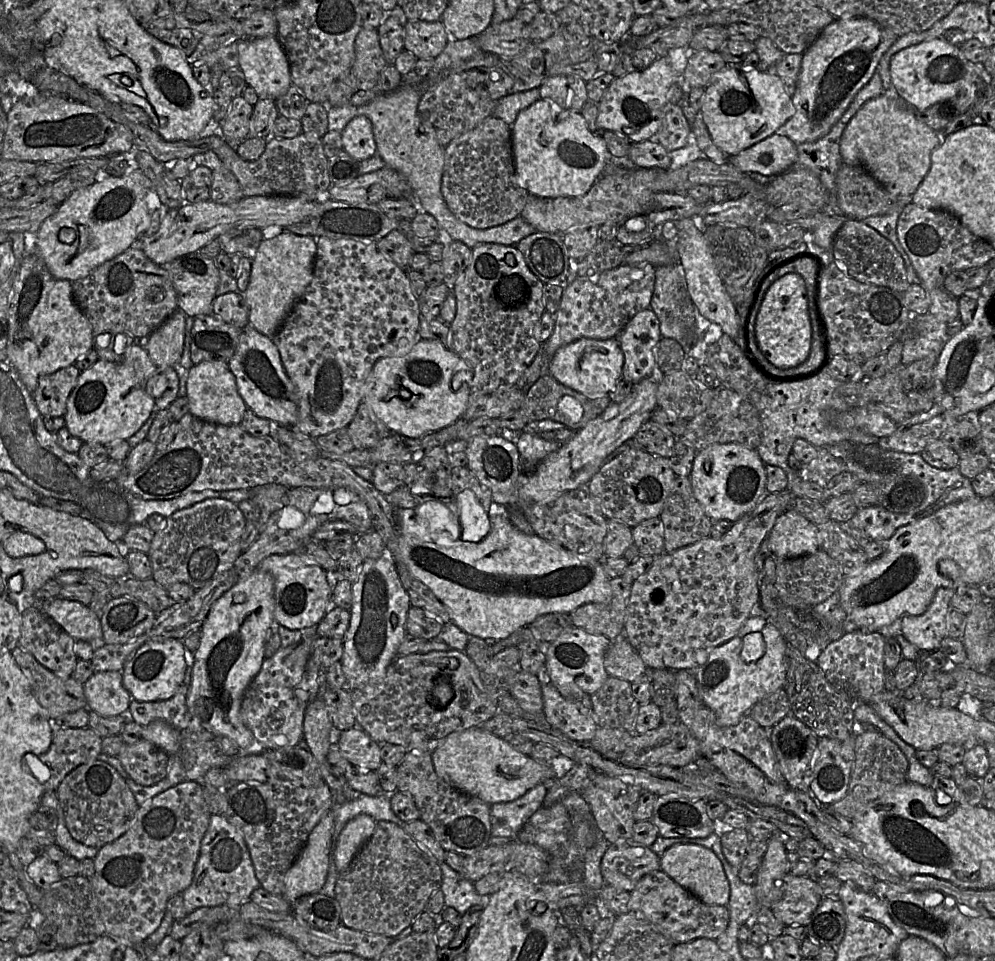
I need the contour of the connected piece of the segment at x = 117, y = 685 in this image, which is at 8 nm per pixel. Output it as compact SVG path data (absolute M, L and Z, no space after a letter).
M120 671L95 672L83 686L89 711L102 716L127 715L133 698L123 685Z

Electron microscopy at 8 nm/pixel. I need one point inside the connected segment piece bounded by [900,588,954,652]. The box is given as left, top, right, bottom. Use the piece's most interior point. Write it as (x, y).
(926, 632)

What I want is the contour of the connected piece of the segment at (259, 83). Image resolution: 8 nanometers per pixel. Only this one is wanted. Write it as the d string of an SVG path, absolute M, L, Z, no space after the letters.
M277 37L248 38L239 44L239 66L259 99L284 95L292 84L290 64Z

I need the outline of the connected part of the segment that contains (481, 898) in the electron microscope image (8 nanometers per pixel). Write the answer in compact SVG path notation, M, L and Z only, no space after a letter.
M445 862L438 864L442 872L440 890L444 894L446 907L452 907L463 915L473 905L480 905L482 908L488 905L490 895L477 893L473 882L464 879Z

